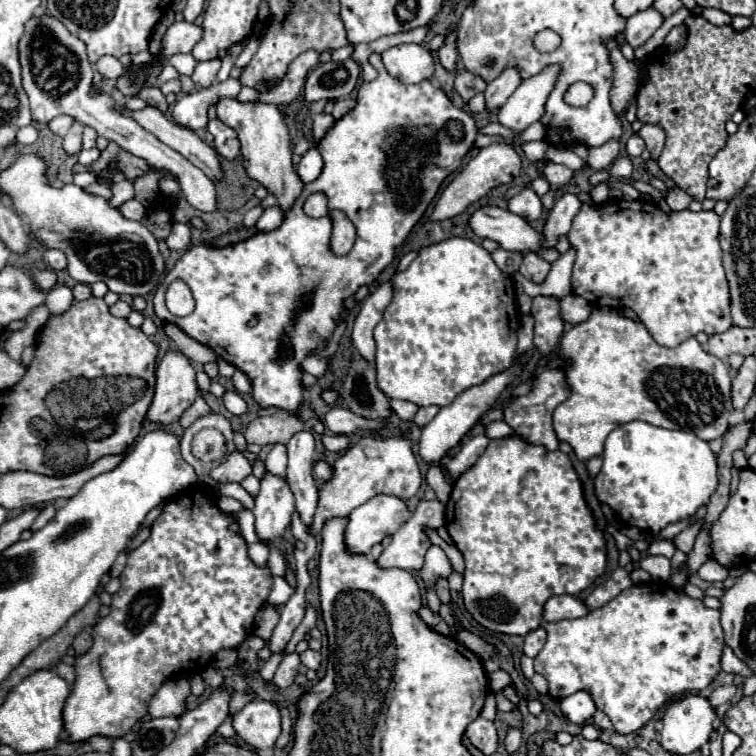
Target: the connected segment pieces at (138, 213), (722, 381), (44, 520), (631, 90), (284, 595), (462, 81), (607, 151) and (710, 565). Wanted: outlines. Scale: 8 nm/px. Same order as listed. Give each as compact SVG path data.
M136 199L125 202L118 209L125 218L134 221L141 221L146 212L145 207Z
M595 307L595 309L591 311L591 315L589 315L587 321L579 323L579 325L573 325L569 331L565 331L565 335L561 337L559 349L561 349L561 355L569 361L569 369L563 369L563 371L567 373L567 383L571 385L571 395L569 395L567 401L563 401L563 403L553 411L553 427L555 427L555 433L557 433L559 441L567 441L567 443L573 447L577 459L581 459L581 461L587 461L587 459L591 459L591 457L601 455L601 453L603 453L603 443L605 443L607 435L609 435L615 427L619 427L619 425L623 425L623 423L629 423L629 421L635 421L635 419L643 419L643 421L647 421L647 423L651 423L651 425L665 427L665 429L691 431L691 433L695 433L695 435L697 435L699 439L703 439L703 441L719 439L719 437L729 429L729 423L727 423L727 421L729 421L729 413L731 413L731 409L733 409L733 407L731 407L731 377L729 377L729 367L727 367L721 359L717 359L715 355L705 353L695 337L691 337L691 339L679 343L677 347L663 347L663 345L655 343L655 339L651 337L651 333L647 331L647 327L645 327L641 321L627 319L627 317L619 315L615 309L597 309L597 307Z
M45 505L45 507L41 509L41 513L39 513L37 521L33 523L31 531L35 533L35 531L39 531L39 527L45 527L45 525L47 525L47 523L53 519L53 515L55 515L55 507L51 507L51 505Z
M607 39L603 45L609 51L609 59L613 65L613 87L611 87L611 107L617 115L625 115L627 101L635 99L637 93L637 67L633 61L627 61L621 55L617 39Z
M273 575L273 585L267 600L275 608L278 608L288 601L295 589L286 582L284 577Z
M465 69L455 75L455 89L457 89L457 93L463 97L463 101L469 101L469 99L475 97L477 93L485 91L485 85L487 85L487 83L485 83L479 75L473 75L473 73L465 71Z
M615 139L603 143L603 147L587 147L587 165L595 171L607 169L619 155L619 143Z
M709 559L707 563L703 563L703 567L699 569L699 577L705 579L705 581L709 581L709 583L717 583L717 581L723 583L727 579L727 575L729 575L729 571L723 565L715 563L713 559Z

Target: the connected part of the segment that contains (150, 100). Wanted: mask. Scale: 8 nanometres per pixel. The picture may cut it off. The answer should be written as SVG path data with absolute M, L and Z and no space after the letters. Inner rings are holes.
M143 87L143 91L139 91L139 97L147 103L147 105L151 105L151 107L157 107L159 111L167 111L167 101L165 101L165 95L161 93L161 89L159 87Z

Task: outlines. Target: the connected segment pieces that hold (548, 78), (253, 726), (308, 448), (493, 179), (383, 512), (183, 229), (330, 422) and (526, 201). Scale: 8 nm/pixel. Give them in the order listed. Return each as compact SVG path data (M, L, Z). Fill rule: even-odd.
M547 65L541 73L523 79L501 107L499 123L513 129L515 133L523 133L531 123L539 121L543 117L547 97L555 89L559 71L559 65Z
M255 699L233 717L235 733L251 747L273 747L281 735L281 715L271 701Z
M301 431L293 435L287 445L289 449L289 465L287 465L287 481L297 501L297 513L305 527L311 527L311 519L315 515L315 507L319 501L317 483L311 475L313 457L315 457L315 443L309 431Z
M493 143L489 147L479 149L477 157L473 157L467 163L467 167L443 189L439 201L437 201L437 205L433 209L431 219L433 221L443 221L443 219L451 219L451 217L463 213L471 203L485 197L493 187L511 183L515 177L519 177L519 173L521 173L521 157L513 149L513 145L509 145L509 143Z
M375 495L349 513L345 529L347 549L367 555L373 545L381 543L387 535L393 535L409 515L411 513L403 499L393 495Z
M175 223L171 229L171 235L167 237L167 245L169 249L187 249L189 239L191 239L189 227L183 223Z
M331 409L327 415L325 415L325 425L331 433L335 435L349 435L361 427L367 427L369 431L375 431L379 429L383 423L381 421L371 421L371 419L363 419L355 413L351 413L349 409Z
M525 187L523 191L519 191L513 199L509 199L509 211L515 215L525 217L527 221L535 221L541 217L543 213L543 205L541 199L537 197L537 193L531 187Z

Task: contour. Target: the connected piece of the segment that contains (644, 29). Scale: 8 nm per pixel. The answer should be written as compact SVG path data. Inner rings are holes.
M649 7L645 11L637 11L635 15L631 15L627 19L627 27L623 31L625 41L631 47L639 47L663 25L663 21L665 21L665 17L659 15L659 11L655 11L653 7Z

